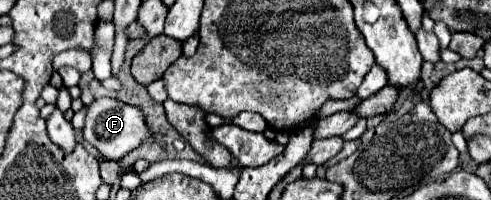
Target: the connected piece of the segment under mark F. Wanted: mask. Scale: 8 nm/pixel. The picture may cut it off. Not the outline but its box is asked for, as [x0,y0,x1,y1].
[82,99,152,161]

